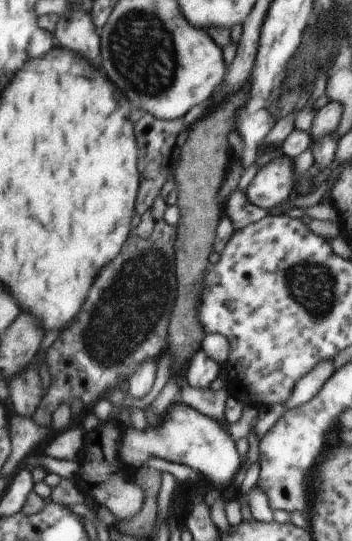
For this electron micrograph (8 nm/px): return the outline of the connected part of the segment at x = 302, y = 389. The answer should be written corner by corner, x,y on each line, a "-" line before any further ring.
318,361
304,377
298,379
290,397
284,403
284,409
294,409
312,399
332,373
332,361

